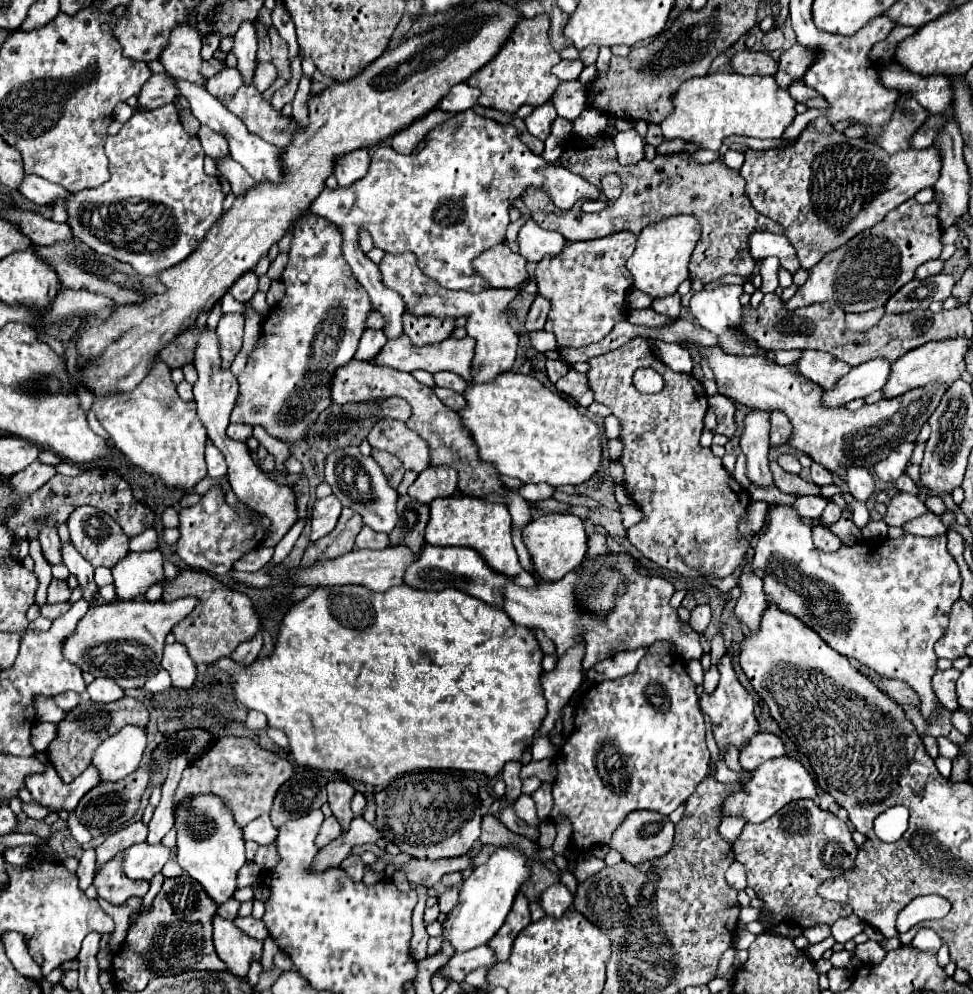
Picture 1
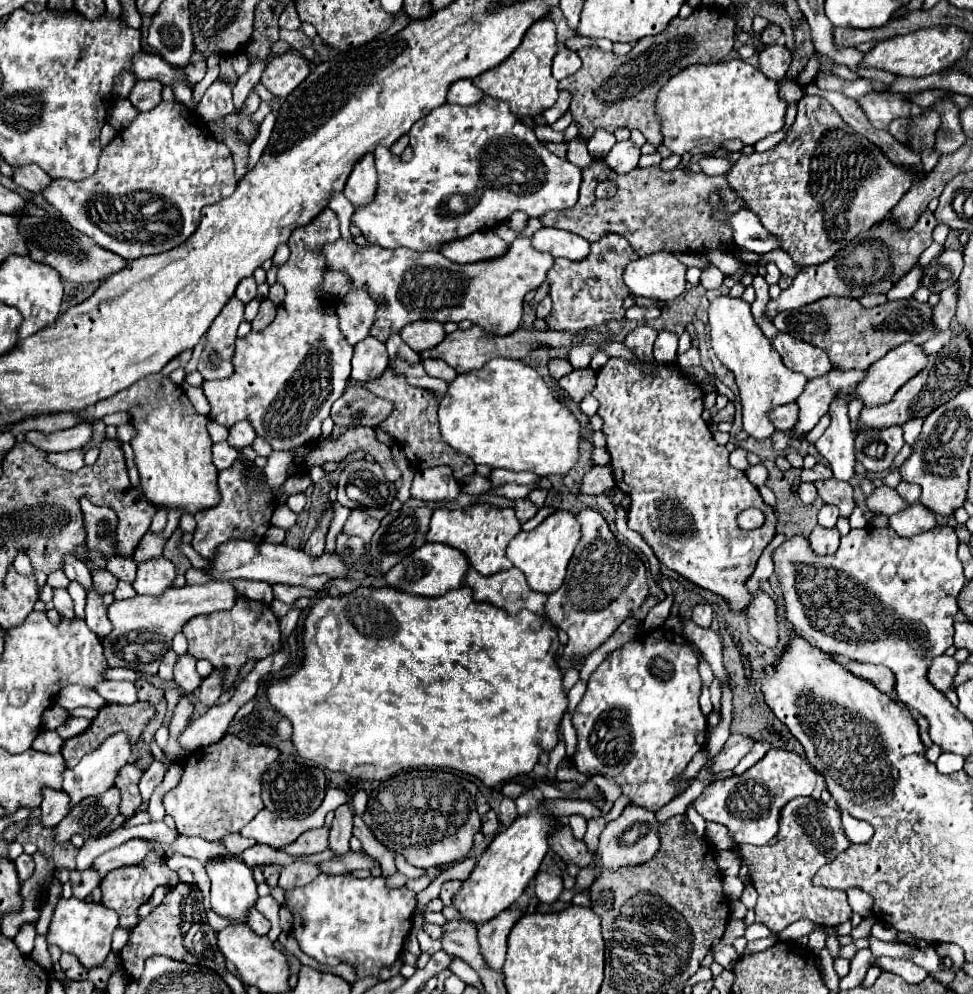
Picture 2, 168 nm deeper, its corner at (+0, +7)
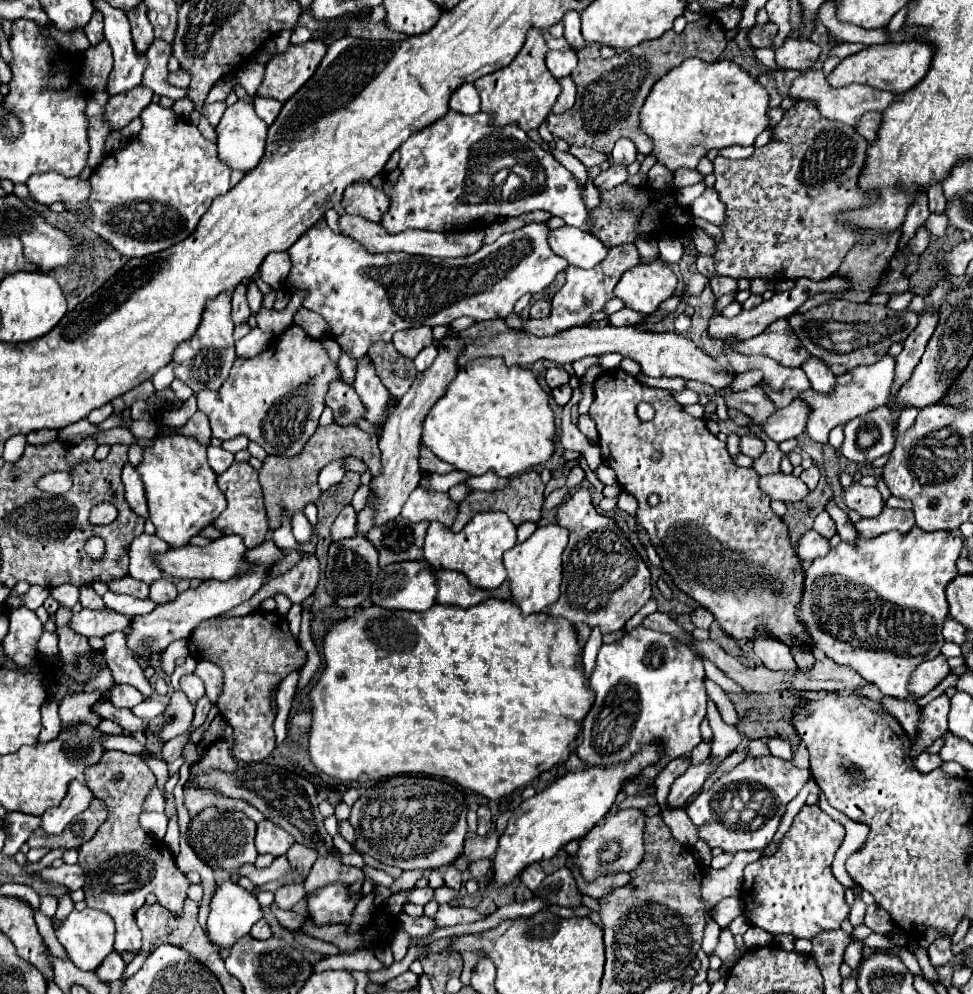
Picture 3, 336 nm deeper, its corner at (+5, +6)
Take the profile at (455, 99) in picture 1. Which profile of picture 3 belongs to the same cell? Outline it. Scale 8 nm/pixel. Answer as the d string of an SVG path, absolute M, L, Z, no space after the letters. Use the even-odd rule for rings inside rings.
M464 84L450 98L450 108L460 114L476 114L480 110L480 96L474 84Z

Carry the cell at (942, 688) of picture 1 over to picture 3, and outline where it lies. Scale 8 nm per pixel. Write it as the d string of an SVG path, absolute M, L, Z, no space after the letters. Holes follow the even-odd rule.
M940 654L934 660L926 660L922 662L910 678L910 694L914 698L922 698L926 696L934 686L938 686L946 676L948 676L950 668L946 664L946 658Z

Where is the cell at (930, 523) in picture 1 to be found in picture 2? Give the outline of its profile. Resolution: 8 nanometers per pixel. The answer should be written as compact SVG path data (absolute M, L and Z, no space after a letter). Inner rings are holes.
M913 503L907 509L899 511L897 515L889 517L889 525L901 537L913 537L933 529L937 525L937 519L935 515L931 515L931 511L927 511L927 507L923 507L921 503Z

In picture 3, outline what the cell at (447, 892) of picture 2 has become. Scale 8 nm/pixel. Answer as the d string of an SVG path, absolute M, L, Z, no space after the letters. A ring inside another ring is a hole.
M450 864L450 866L446 868L444 880L446 880L446 886L452 888L452 890L460 890L460 888L462 888L462 872L460 872L454 864Z

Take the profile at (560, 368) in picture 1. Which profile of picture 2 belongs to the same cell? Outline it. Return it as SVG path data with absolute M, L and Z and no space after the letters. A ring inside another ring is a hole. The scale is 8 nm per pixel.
M551 359L549 361L549 375L553 379L561 379L563 375L569 375L569 371L573 371L573 367L567 359Z

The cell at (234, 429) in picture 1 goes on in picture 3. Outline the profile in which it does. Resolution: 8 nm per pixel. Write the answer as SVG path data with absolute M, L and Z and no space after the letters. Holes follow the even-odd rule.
M236 436L236 438L232 438L232 440L222 442L222 448L228 450L228 452L232 452L232 454L236 454L236 452L244 450L244 448L248 446L248 442L250 442L250 440L248 440L246 436Z

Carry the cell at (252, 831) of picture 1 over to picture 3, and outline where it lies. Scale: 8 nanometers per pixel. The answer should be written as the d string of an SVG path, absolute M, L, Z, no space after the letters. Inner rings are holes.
M272 822L258 824L256 848L260 854L272 854L274 858L278 858L278 856L284 856L292 844L294 844L294 838L286 830L278 828L276 824Z

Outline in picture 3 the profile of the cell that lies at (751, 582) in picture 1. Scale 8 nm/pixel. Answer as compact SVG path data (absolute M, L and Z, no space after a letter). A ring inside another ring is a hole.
M760 634L754 640L754 652L760 658L760 662L770 670L796 672L796 668L798 668L790 654L790 648L786 644L780 644L778 640L768 638L766 634Z

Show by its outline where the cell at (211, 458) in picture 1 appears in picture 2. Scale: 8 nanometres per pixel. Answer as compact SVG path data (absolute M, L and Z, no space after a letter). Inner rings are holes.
M221 441L221 443L215 443L213 445L213 465L223 471L223 469L229 469L237 459L237 449L233 449L227 441Z

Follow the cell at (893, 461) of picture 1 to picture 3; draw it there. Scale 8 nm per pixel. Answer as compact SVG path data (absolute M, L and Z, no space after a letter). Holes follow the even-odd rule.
M882 406L882 408L874 408L874 412L868 412L866 416L858 416L854 420L850 420L846 426L844 426L844 442L840 446L840 454L852 462L874 462L878 456L884 456L884 454L890 454L892 448L894 448L894 426L890 422L890 408L888 406Z

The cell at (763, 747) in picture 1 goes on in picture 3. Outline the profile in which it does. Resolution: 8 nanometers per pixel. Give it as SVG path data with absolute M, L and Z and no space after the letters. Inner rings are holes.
M702 762L700 766L690 766L680 778L676 778L676 782L670 788L670 794L666 798L666 804L670 808L682 808L686 804L686 800L704 784L706 776L708 776L708 762Z

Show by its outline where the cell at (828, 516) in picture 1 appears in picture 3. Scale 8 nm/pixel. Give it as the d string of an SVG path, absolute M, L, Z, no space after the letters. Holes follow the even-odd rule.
M822 512L816 520L814 520L814 530L818 534L822 534L824 538L832 538L836 534L836 526L834 526L834 520L828 516L828 512Z

